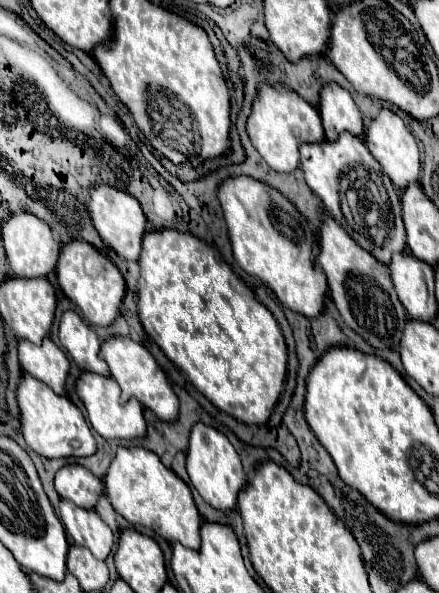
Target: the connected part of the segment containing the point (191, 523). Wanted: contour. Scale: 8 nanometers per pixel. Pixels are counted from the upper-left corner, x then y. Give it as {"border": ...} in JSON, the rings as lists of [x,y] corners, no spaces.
{"border":[[[119,447],[103,483],[113,509],[127,521],[149,527],[167,541],[179,541],[189,549],[199,549],[201,515],[193,503],[191,489],[181,477],[169,471],[153,451],[145,447]]]}

